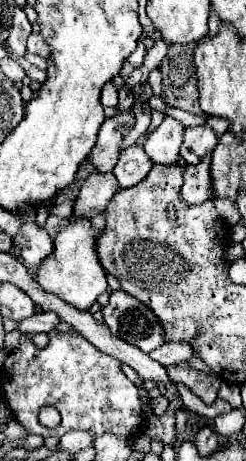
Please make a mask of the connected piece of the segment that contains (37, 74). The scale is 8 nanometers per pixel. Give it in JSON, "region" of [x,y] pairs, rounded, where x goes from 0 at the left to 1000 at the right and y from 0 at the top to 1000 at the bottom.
{"region":[[[69,128],[69,137],[93,145],[93,154],[110,158],[110,167],[118,167],[118,171],[134,171],[134,176],[159,176],[159,180],[183,180],[183,171],[191,171],[191,158],[183,158],[175,150],[159,150],[159,145],[126,141],[110,128]]]}

